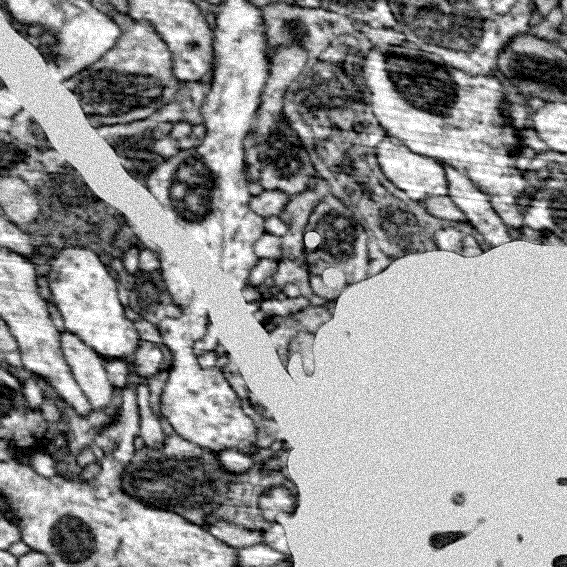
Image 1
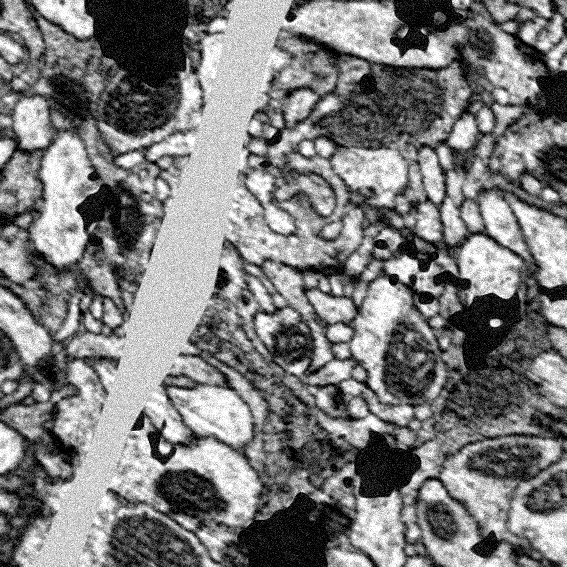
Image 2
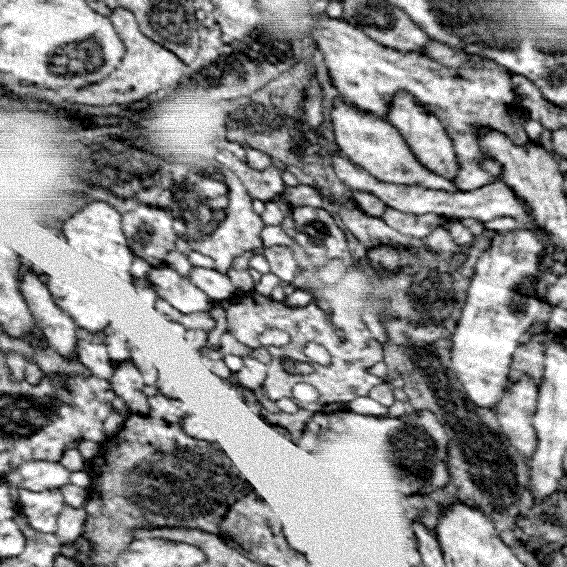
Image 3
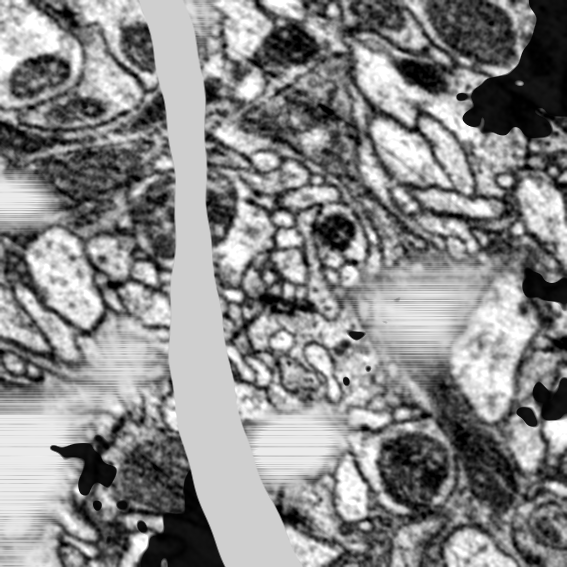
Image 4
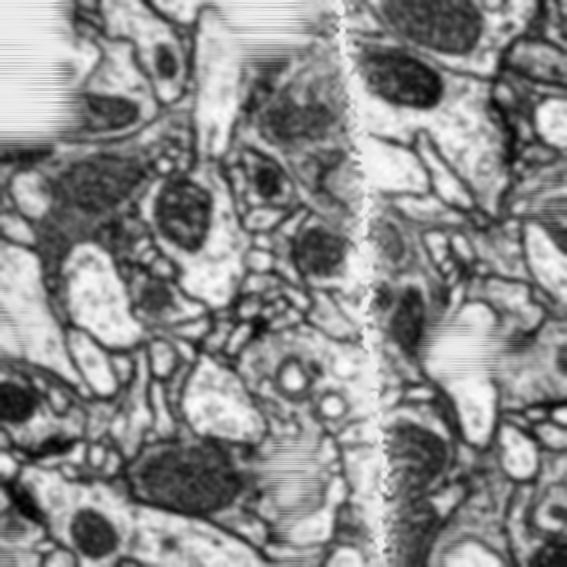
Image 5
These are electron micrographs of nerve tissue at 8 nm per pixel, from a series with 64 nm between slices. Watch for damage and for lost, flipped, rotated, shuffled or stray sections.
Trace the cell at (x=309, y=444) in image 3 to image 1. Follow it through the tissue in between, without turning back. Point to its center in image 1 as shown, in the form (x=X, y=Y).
(x=279, y=504)

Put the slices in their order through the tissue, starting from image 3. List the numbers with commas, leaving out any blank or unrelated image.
3, 4, 2, 5, 1

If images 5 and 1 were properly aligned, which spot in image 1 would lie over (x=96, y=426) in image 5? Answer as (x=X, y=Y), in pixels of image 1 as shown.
(x=83, y=426)

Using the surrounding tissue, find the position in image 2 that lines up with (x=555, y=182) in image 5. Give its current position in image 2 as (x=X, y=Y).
(x=10, y=388)

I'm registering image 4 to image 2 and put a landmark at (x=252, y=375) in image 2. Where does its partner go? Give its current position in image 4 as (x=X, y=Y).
(x=382, y=202)

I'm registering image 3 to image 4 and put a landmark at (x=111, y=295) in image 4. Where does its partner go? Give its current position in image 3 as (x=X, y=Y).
(x=147, y=278)

